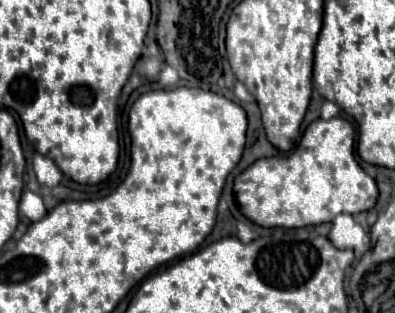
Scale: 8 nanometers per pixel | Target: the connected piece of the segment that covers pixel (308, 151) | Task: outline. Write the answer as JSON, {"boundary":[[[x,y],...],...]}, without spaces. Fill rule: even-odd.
{"boundary":[[[334,117],[328,121],[316,119],[306,127],[298,147],[292,153],[254,161],[234,179],[234,193],[240,211],[246,219],[250,219],[260,227],[288,227],[288,229],[320,225],[332,221],[338,213],[354,215],[360,211],[368,211],[376,205],[378,199],[378,187],[374,179],[366,175],[366,171],[354,159],[354,127],[344,117]]]}

